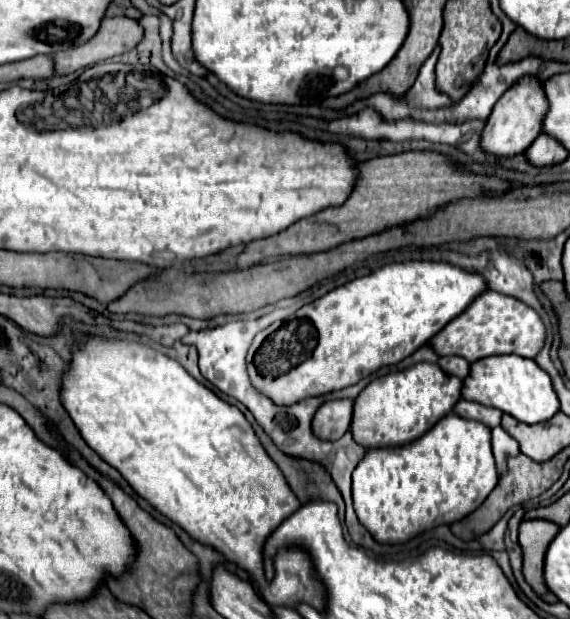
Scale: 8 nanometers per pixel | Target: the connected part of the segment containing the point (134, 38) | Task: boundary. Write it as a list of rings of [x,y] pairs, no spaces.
[[[105,17],[99,31],[87,43],[53,53],[53,71],[55,75],[69,75],[81,67],[89,67],[97,61],[127,53],[141,41],[141,37],[143,29],[135,19]]]

